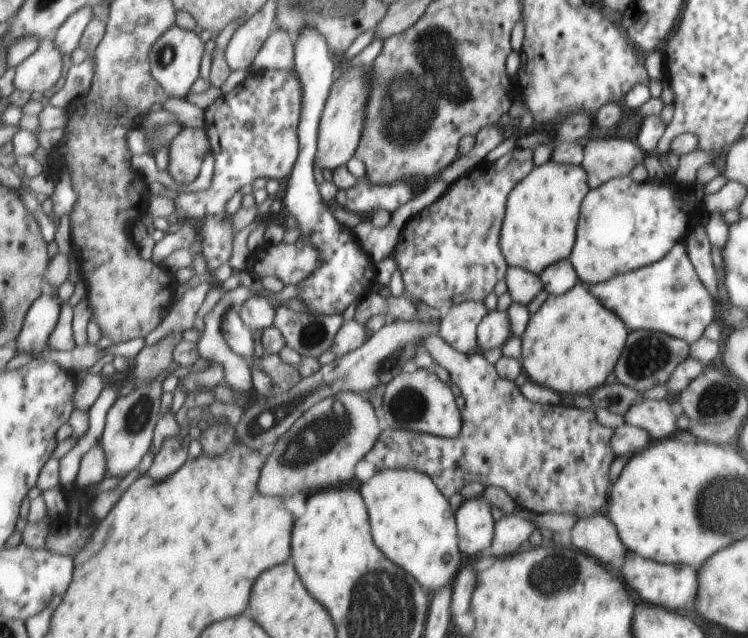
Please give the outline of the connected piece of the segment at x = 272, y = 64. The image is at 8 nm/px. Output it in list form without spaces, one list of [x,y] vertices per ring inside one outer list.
[[[273,28],[259,48],[248,71],[289,70],[293,64],[293,38],[281,28]]]

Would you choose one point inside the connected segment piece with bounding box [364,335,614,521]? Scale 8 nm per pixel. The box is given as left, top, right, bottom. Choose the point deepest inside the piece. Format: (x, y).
(546, 458)

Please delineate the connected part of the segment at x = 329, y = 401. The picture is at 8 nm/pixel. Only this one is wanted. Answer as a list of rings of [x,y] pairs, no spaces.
[[[341,391],[313,404],[305,410],[274,443],[267,456],[259,480],[259,490],[267,496],[291,496],[295,492],[307,492],[307,488],[319,488],[329,482],[329,488],[347,484],[353,477],[357,460],[373,446],[379,428],[373,412],[373,404],[365,396]]]

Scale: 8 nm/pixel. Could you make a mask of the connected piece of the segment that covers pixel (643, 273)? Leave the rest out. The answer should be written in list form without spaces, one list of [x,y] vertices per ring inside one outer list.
[[[684,240],[673,245],[670,252],[665,254],[653,264],[635,269],[625,274],[615,275],[609,281],[591,284],[589,289],[595,298],[599,299],[607,310],[612,310],[625,323],[627,330],[646,330],[660,332],[671,335],[671,338],[683,339],[686,343],[693,343],[697,338],[701,338],[703,330],[707,324],[713,322],[715,318],[715,304],[711,296],[707,294],[708,288],[703,288],[704,283],[698,277],[694,265],[690,262],[690,257],[683,247]]]

